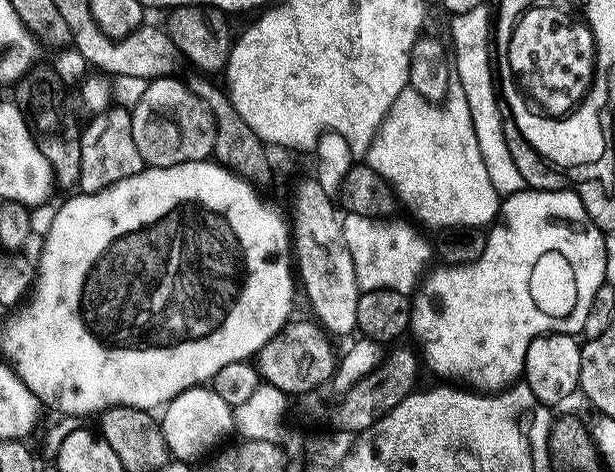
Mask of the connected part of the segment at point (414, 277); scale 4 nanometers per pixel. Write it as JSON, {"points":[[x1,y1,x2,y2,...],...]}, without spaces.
{"points":[[363,216,341,217,342,241,352,258,358,287,362,292,387,288,397,292,413,293,424,279,426,263,432,260,432,244,414,228,396,224,394,220,373,220]]}

